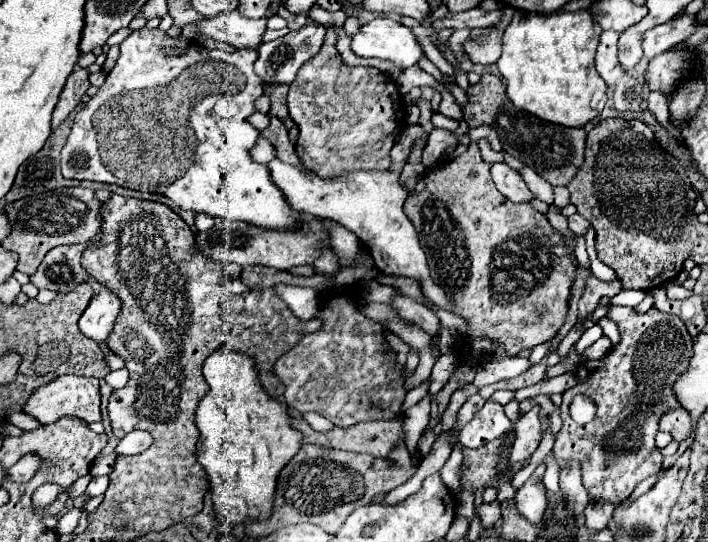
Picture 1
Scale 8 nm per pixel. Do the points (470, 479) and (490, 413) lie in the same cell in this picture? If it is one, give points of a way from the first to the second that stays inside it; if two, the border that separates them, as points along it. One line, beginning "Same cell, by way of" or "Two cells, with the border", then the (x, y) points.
Two cells, with the border (462, 446), (470, 449), (480, 448), (500, 438), (512, 427)

